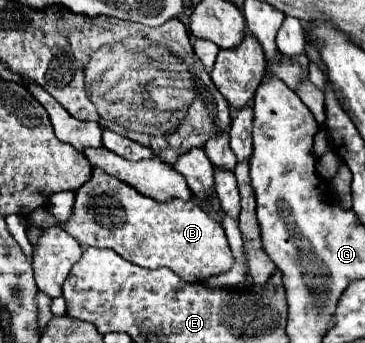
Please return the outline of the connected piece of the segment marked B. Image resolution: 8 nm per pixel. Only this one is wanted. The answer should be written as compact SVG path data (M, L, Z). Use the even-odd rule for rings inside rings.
M94 169L92 179L76 191L72 215L60 229L84 247L114 249L120 257L146 269L168 267L188 283L200 283L210 273L222 273L232 265L232 253L222 225L202 207L184 199L164 203L150 199L102 169Z

